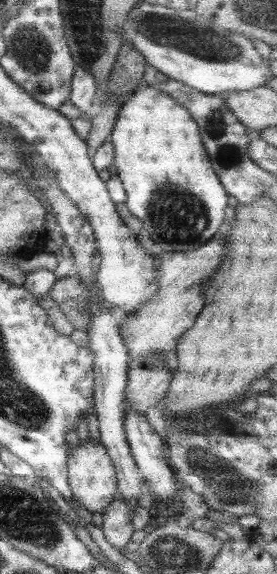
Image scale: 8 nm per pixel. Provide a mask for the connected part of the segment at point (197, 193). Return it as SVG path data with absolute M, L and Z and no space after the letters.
M142 82L132 97L123 102L111 131L110 143L114 146L114 164L117 166L117 177L123 183L126 192L124 203L129 213L142 222L151 235L157 250L168 252L188 252L207 243L223 223L223 211L227 207L227 191L204 149L201 133L194 117L178 101L161 93L155 86Z

